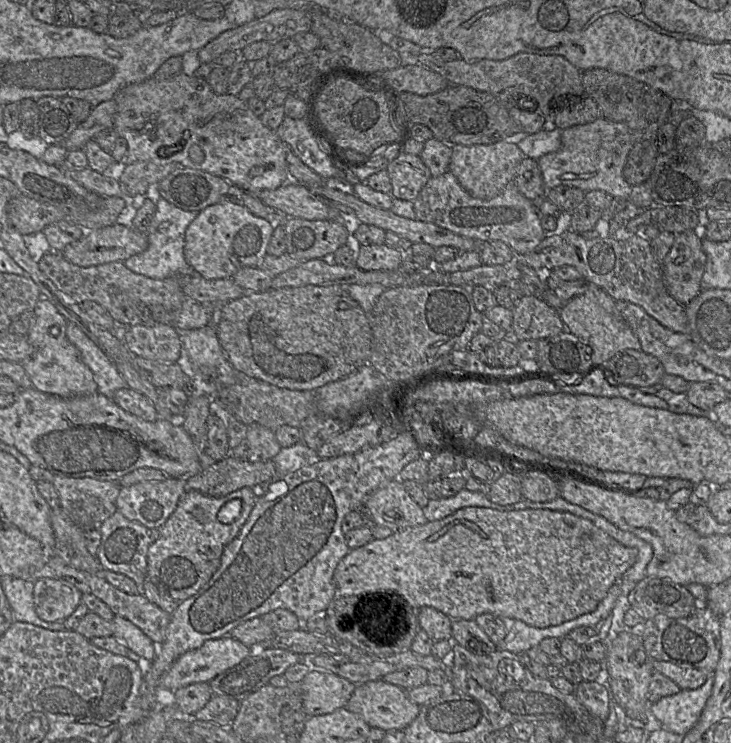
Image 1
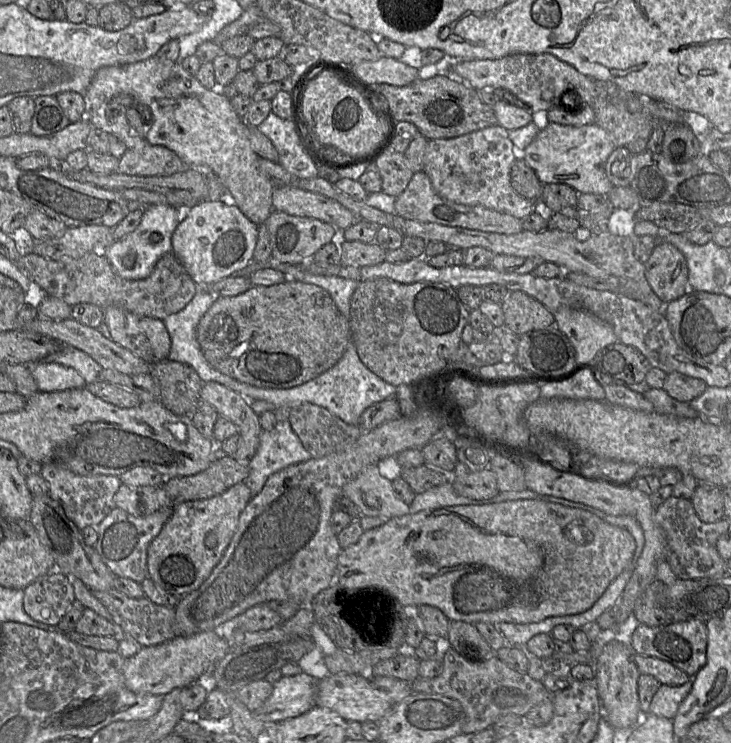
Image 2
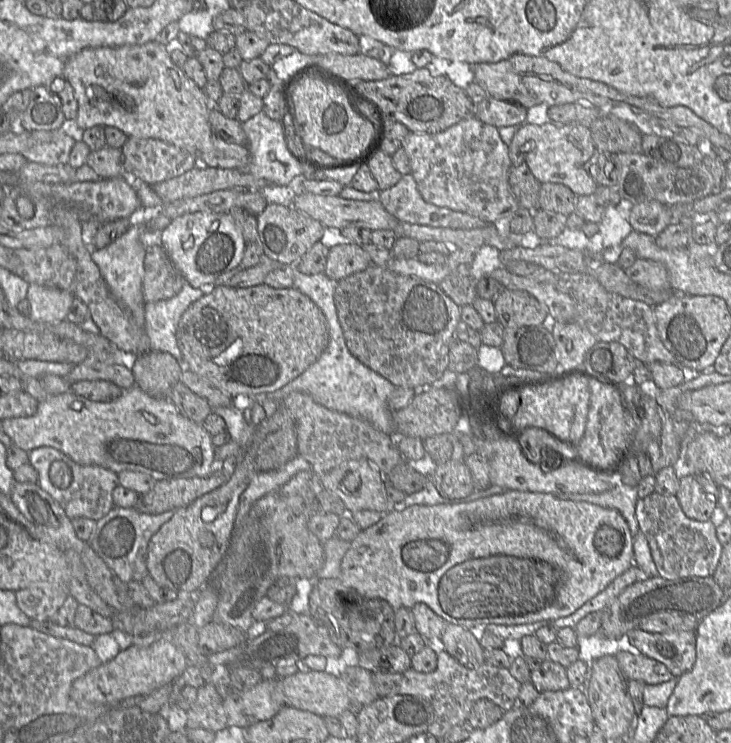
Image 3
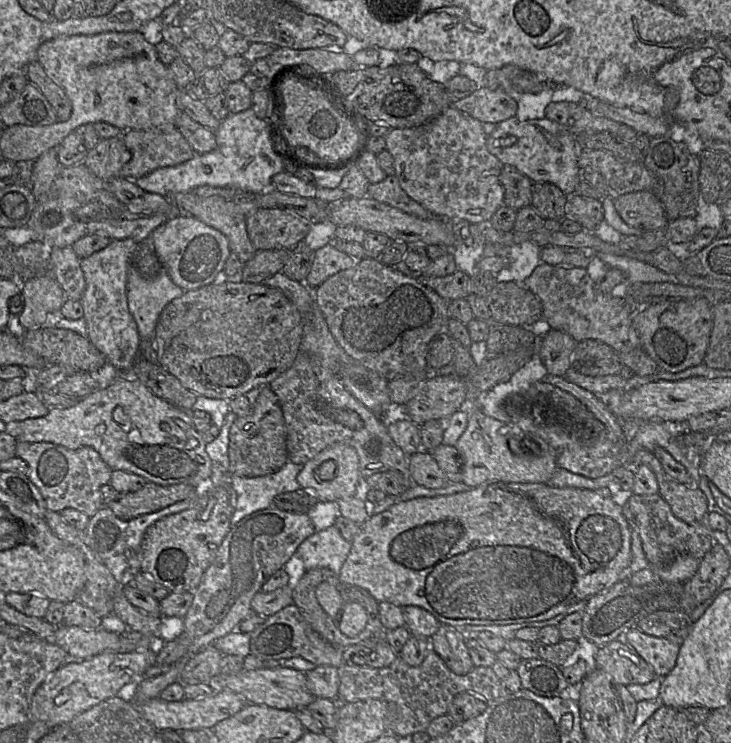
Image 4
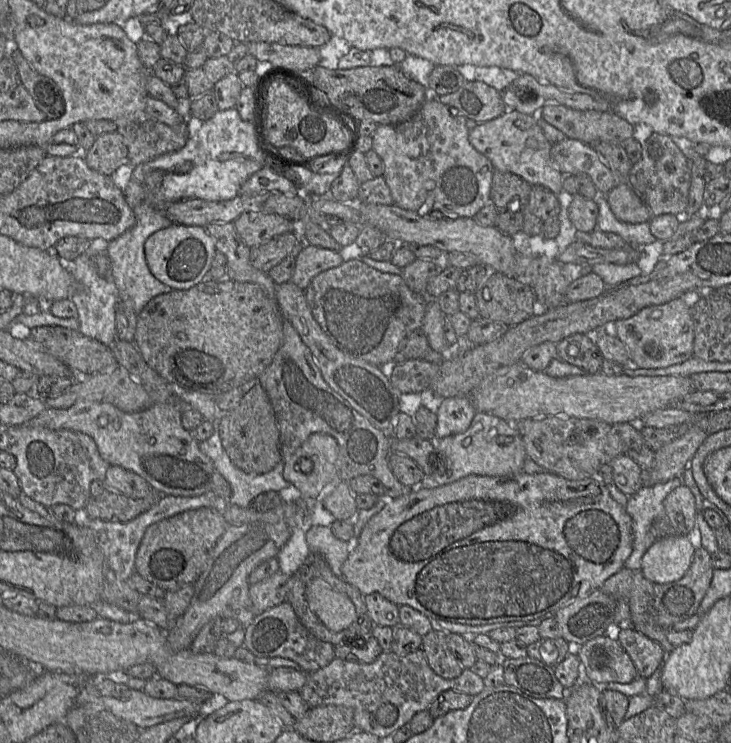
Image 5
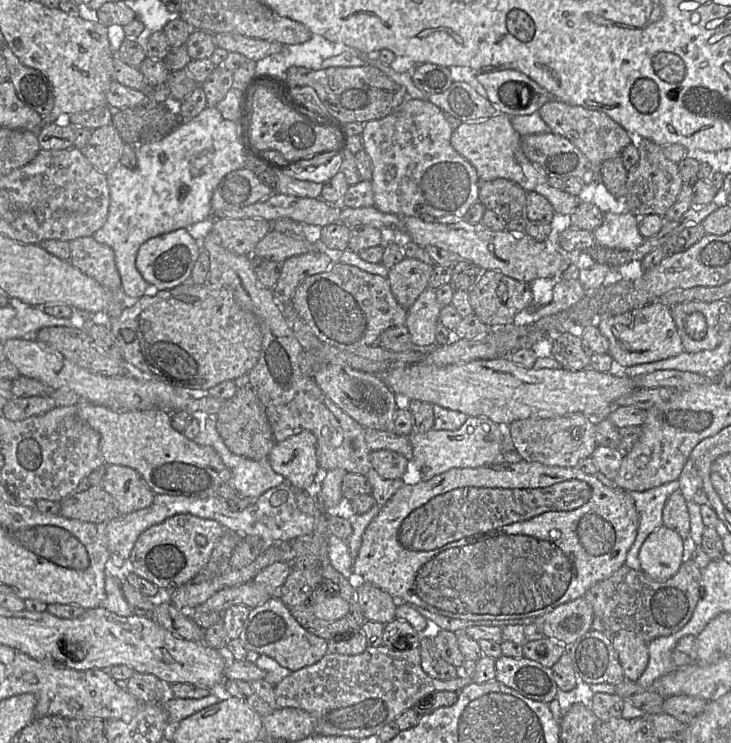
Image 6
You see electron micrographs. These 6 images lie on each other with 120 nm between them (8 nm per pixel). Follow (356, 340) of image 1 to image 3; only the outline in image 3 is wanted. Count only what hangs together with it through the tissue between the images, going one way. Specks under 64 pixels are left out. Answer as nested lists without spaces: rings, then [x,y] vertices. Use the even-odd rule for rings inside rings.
[[[260,284],[247,288],[233,288],[229,285],[216,286],[210,292],[205,294],[192,303],[181,316],[177,328],[177,341],[182,352],[182,363],[185,369],[206,378],[215,387],[233,397],[233,405],[238,409],[242,409],[242,400],[256,396],[266,396],[276,390],[283,388],[308,367],[315,363],[324,350],[327,348],[330,340],[329,326],[327,319],[322,310],[305,294],[297,288],[276,289],[265,284]]]

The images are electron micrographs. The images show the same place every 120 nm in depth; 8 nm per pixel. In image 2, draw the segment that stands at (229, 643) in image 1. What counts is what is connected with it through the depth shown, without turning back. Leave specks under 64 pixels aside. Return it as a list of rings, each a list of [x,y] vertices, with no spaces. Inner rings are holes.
[[[213,631],[176,635],[158,645],[142,646],[134,656],[125,659],[125,686],[136,693],[163,697],[175,688],[183,689],[194,684],[204,674],[212,674],[212,669],[229,650],[227,641]]]

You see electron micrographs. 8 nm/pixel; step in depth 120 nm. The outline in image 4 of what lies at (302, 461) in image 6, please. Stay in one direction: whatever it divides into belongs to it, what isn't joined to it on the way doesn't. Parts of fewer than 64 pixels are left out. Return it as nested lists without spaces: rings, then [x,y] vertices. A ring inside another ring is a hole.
[[[334,444],[324,449],[306,462],[297,475],[300,489],[311,491],[319,501],[335,503],[345,498],[354,497],[360,478],[358,454],[354,448],[345,444]]]

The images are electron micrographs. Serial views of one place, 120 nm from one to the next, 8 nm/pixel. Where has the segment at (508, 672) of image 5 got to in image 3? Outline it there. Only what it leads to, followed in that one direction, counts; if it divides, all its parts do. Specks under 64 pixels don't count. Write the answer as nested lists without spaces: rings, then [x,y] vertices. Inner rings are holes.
[[[527,657],[531,670],[531,682],[539,692],[562,691],[570,687],[566,668],[546,658],[536,662],[534,658]]]

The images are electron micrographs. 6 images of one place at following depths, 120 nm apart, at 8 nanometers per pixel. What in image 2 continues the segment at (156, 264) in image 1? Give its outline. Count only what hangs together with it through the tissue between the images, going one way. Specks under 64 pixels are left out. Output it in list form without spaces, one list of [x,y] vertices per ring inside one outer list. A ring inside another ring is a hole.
[[[129,200],[127,203],[129,212],[144,210],[141,222],[130,234],[106,248],[104,256],[110,262],[113,270],[123,279],[140,280],[147,278],[158,259],[172,252],[172,235],[183,220],[183,211],[169,204],[144,204],[137,200]]]

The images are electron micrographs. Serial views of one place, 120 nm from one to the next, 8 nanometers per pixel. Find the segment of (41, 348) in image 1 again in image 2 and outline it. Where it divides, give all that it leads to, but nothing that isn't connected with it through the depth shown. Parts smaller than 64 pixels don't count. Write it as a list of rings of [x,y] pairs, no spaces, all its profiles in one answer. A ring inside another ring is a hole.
[[[47,362],[26,363],[40,392],[55,392],[84,388],[85,379],[73,368]]]

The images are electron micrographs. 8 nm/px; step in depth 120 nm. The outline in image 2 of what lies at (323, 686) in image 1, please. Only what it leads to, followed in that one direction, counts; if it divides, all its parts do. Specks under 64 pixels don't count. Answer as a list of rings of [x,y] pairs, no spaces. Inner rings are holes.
[[[306,673],[282,676],[273,685],[272,694],[252,715],[266,724],[300,716],[316,706],[318,682],[319,680]]]

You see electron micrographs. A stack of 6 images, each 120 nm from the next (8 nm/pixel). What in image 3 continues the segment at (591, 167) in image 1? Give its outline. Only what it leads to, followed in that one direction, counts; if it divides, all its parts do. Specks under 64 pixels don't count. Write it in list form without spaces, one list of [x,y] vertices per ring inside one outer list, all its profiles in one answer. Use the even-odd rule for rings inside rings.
[[[552,121],[542,125],[523,123],[508,147],[512,165],[526,164],[541,184],[564,184],[576,196],[591,195],[598,186],[588,172],[588,162],[596,148],[586,126]]]

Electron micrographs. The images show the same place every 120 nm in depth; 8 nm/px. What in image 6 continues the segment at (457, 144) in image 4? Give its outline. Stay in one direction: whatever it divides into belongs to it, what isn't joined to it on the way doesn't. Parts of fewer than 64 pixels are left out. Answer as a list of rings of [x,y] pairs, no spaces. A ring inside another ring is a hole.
[[[407,98],[391,114],[366,122],[361,137],[363,149],[373,162],[374,206],[385,213],[418,217],[426,222],[435,222],[436,218],[446,216],[463,217],[470,206],[479,201],[481,180],[474,166],[452,147],[453,131],[445,112],[430,101],[421,99]]]

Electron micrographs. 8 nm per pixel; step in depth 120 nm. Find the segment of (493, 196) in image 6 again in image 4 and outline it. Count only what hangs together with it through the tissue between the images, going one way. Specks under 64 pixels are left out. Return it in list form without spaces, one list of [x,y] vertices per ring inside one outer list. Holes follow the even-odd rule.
[[[504,165],[499,176],[504,188],[504,205],[518,210],[531,205],[533,181],[511,165]]]

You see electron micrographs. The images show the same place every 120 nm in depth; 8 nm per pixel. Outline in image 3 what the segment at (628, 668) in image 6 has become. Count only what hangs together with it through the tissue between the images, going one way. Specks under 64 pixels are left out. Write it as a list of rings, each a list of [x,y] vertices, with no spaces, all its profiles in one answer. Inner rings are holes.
[[[640,628],[625,633],[641,654],[664,664],[674,678],[690,671],[696,660],[695,631],[651,633]]]

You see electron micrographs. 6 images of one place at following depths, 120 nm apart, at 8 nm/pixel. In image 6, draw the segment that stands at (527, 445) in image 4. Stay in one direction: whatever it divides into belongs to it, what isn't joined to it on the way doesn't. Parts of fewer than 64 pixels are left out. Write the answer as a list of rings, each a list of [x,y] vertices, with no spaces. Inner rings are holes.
[[[471,416],[457,430],[415,431],[409,435],[413,462],[424,481],[454,468],[477,468],[502,460],[503,427],[487,418]]]

